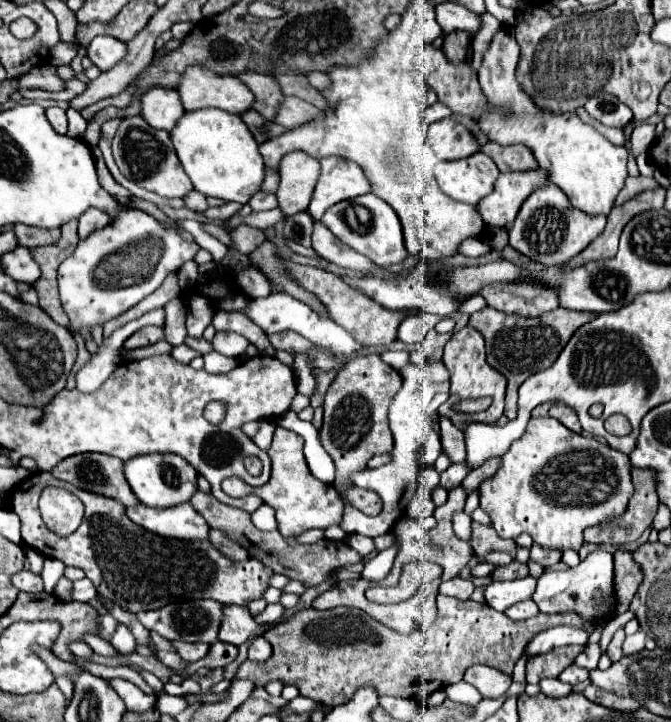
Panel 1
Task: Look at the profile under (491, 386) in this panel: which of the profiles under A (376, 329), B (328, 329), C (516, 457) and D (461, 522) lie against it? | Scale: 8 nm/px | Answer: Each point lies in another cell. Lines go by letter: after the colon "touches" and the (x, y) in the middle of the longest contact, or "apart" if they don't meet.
A: apart
B: apart
C: apart
D: apart

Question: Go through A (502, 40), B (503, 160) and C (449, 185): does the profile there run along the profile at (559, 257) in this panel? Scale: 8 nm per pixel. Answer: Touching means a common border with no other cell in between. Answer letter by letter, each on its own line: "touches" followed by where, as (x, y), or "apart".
A: touches (573, 205)
B: apart
C: apart

